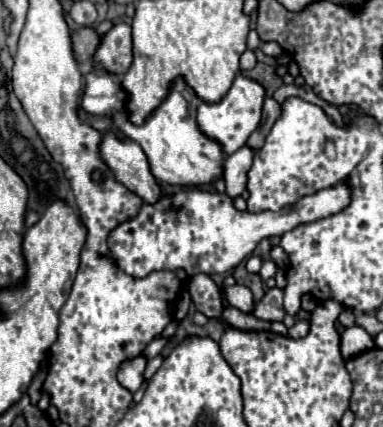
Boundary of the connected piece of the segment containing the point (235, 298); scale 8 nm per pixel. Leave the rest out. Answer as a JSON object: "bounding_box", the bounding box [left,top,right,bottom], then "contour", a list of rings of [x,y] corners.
{"bounding_box":[225,285,253,313],"contour":[[[231,285],[225,289],[225,295],[227,295],[229,305],[237,307],[239,311],[249,313],[253,309],[253,295],[245,285]]]}

